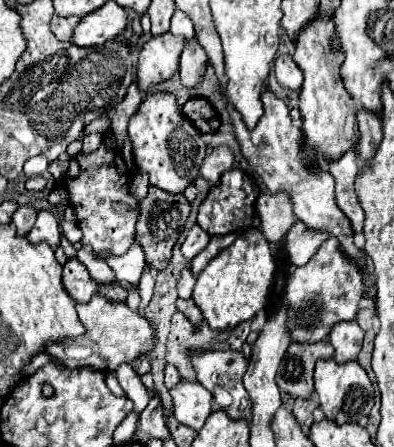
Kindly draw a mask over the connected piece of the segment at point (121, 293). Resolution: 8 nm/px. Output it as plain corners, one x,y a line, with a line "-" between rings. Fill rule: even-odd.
106,283
106,285
100,285
98,291
104,293
108,299
114,299
114,301
126,301
126,297
128,297
128,289
122,287
120,283

